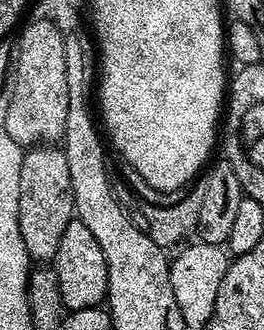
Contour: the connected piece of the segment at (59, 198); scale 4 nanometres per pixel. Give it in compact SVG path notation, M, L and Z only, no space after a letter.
M51 143L28 148L23 154L19 176L19 226L32 262L54 262L61 235L65 235L65 227L74 220L73 179L69 179L69 159L65 159L62 148Z

